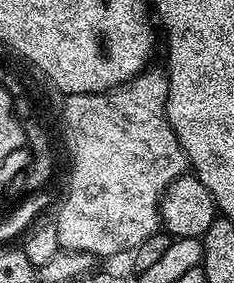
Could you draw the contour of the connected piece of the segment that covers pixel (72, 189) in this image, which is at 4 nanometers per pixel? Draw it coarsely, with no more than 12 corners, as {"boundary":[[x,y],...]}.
{"boundary":[[155,67],[73,93],[60,249],[98,259],[161,232],[189,172]]}

